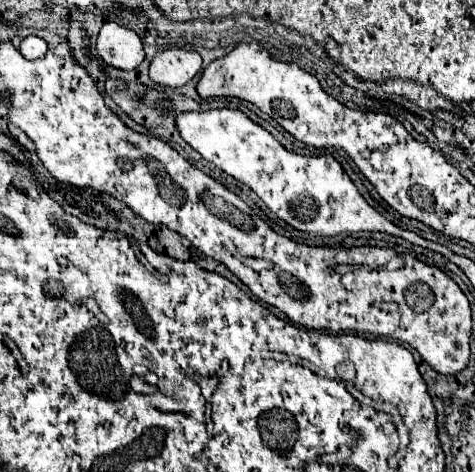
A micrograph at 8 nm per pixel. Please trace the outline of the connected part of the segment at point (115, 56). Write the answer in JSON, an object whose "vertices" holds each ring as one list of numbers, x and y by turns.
{"vertices":[[113,21,105,23,99,31,97,55,107,65,125,71,135,69,145,59,145,51,139,35]]}

